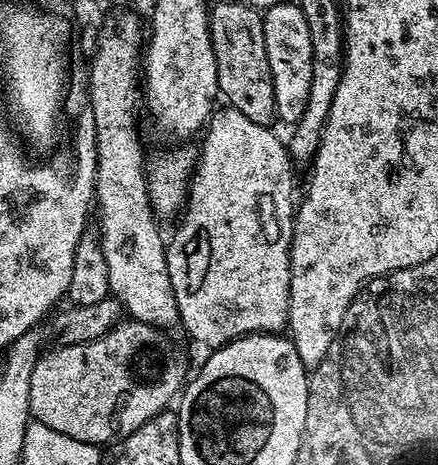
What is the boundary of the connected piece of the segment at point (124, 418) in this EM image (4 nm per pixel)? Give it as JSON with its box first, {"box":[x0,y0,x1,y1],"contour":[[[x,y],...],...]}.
{"box":[29,321,187,445],"contour":[[[121,321],[117,326],[110,328],[108,333],[85,344],[67,344],[58,346],[57,351],[42,354],[38,359],[35,369],[31,373],[31,401],[29,410],[32,418],[38,423],[47,425],[55,429],[55,433],[63,433],[67,437],[75,437],[75,441],[87,441],[98,445],[109,445],[118,439],[125,439],[135,429],[142,427],[144,423],[149,423],[157,416],[160,411],[166,410],[170,406],[169,402],[176,400],[182,394],[183,388],[187,383],[187,374],[185,375],[185,359],[181,356],[181,351],[168,339],[166,332],[159,327],[152,327],[146,323],[136,321]]]}

